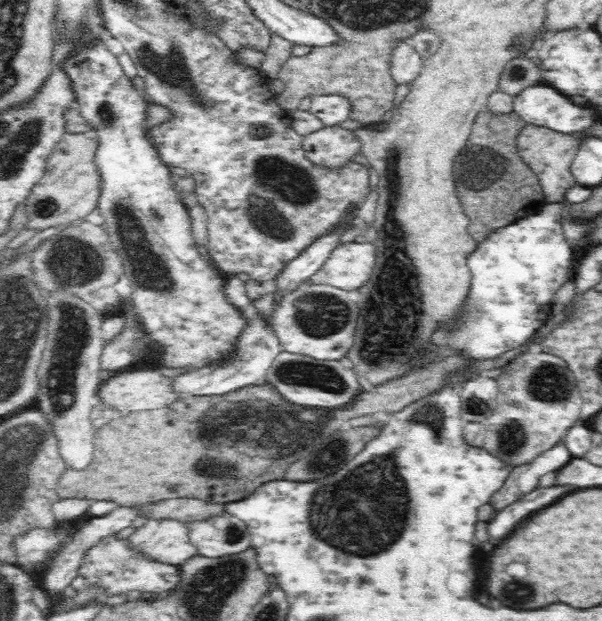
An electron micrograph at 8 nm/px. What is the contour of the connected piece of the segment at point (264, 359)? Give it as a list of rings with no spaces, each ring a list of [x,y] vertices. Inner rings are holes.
[[[255,313],[250,314],[248,326],[238,340],[238,350],[234,358],[226,364],[210,364],[200,370],[180,373],[169,380],[169,389],[183,397],[216,397],[238,390],[242,386],[255,384],[260,378],[264,377],[266,371],[271,367],[274,359],[283,351],[278,339],[274,336],[270,326],[265,326],[265,322]]]

